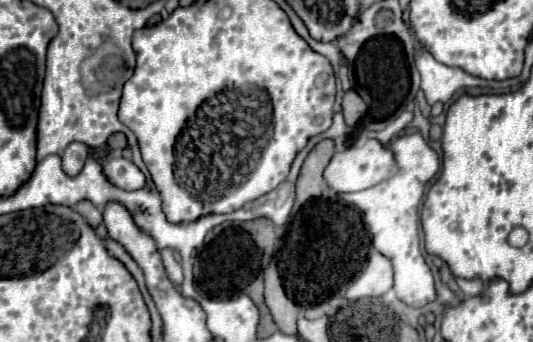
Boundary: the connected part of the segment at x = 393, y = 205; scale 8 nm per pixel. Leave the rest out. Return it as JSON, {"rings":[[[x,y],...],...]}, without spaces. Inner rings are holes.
{"rings":[[[419,132],[405,134],[401,138],[395,138],[389,148],[395,152],[397,160],[397,172],[367,190],[355,192],[355,194],[339,194],[341,202],[353,204],[361,210],[363,220],[369,226],[373,246],[387,254],[393,262],[395,270],[395,294],[399,300],[403,300],[409,306],[425,306],[431,300],[435,300],[435,286],[433,276],[423,260],[423,254],[419,250],[419,202],[425,192],[425,184],[437,174],[439,170],[439,156],[435,150],[429,148],[429,144],[423,140]]]}

